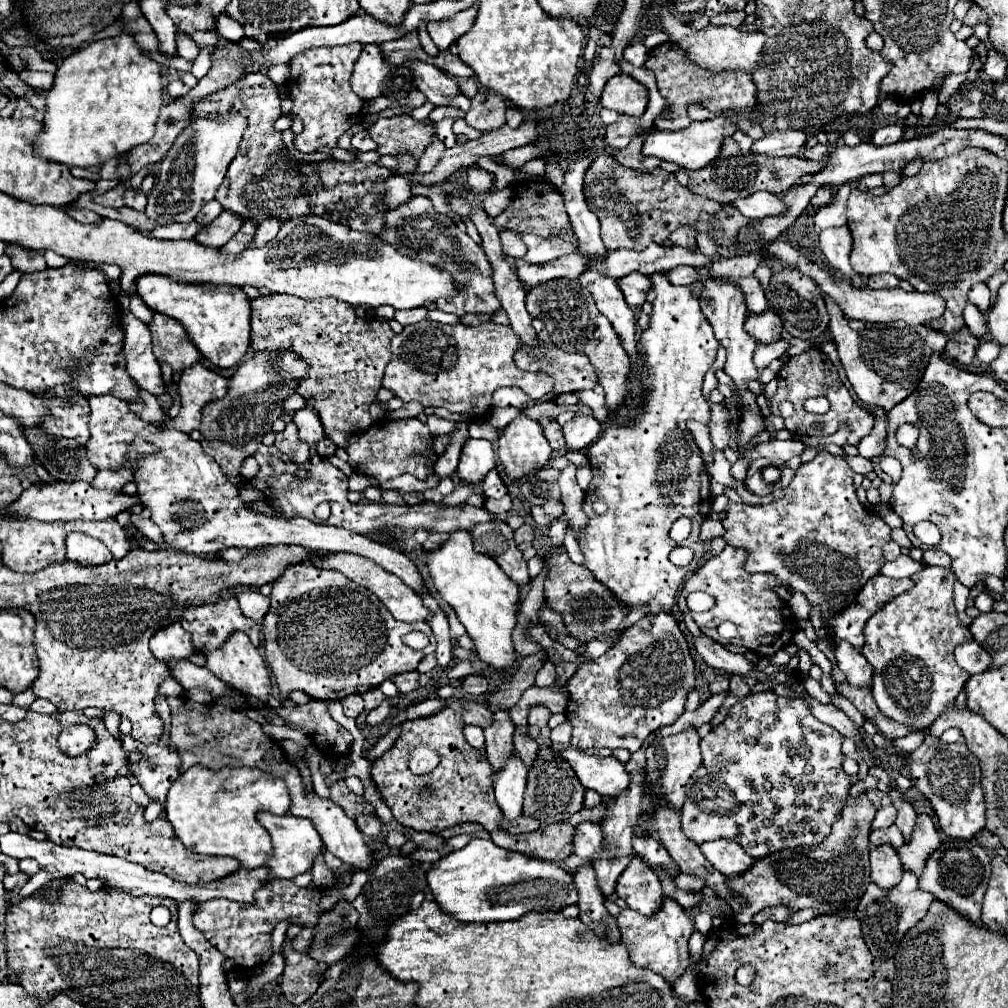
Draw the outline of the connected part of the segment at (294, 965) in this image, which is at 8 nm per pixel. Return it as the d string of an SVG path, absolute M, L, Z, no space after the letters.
M285 943L285 971L281 975L281 991L293 1005L307 1001L319 987L317 981L317 961L305 953L291 949L291 943Z

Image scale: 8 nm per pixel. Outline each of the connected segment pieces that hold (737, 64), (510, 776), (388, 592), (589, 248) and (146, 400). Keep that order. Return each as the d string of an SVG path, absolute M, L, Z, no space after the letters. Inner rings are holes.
M659 7L659 11L661 11L661 15L659 15L661 31L665 31L669 35L669 39L673 43L677 43L689 55L689 59L695 65L699 65L701 69L705 69L709 73L721 73L721 71L753 73L763 63L763 59L761 59L763 45L765 45L763 33L745 33L735 27L713 27L713 25L697 31L689 23L683 23L681 19L677 19L669 11L669 7Z
M511 755L503 769L497 773L495 799L507 821L515 821L521 815L523 791L527 781L527 769L517 755Z
M325 553L325 557L309 557L309 561L317 567L323 567L323 569L333 569L333 571L339 571L343 573L345 577L349 577L351 581L367 587L369 591L373 591L381 601L383 605L391 611L391 615L399 621L405 621L405 623L415 623L419 619L429 619L429 611L423 607L421 603L421 597L413 593L413 589L405 587L405 583L399 579L399 577L393 577L389 571L383 571L375 561L369 561L367 557L359 557L359 555L353 555L353 553Z
M583 157L581 161L575 161L569 167L569 171L565 173L565 185L561 195L565 199L571 225L579 239L579 251L589 255L603 255L607 249L603 247L603 241L599 237L599 221L597 215L593 215L591 209L587 207L583 195L583 177L589 169L589 163L591 159Z
M139 389L141 402L128 403L130 409L140 417L142 421L147 423L162 422L165 418L165 412L158 404L156 397L149 392Z

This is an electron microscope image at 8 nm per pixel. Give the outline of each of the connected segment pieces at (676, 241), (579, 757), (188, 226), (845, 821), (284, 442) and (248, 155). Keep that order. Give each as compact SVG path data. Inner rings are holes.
M689 225L679 227L669 239L671 239L673 245L679 245L679 247L689 247L689 249L695 249L697 247L695 245L695 231Z
M563 749L563 759L573 767L573 771L577 773L579 781L583 783L585 789L593 789L603 797L615 797L621 791L625 791L629 787L629 773L625 771L625 765L619 763L615 757L599 757L599 755L589 755L585 751L579 749Z
M197 221L191 223L169 223L169 225L157 225L149 237L155 239L193 239L197 231L201 231L203 225L199 225Z
M865 793L853 801L847 799L843 815L833 825L831 835L817 847L811 849L785 849L773 853L765 859L759 859L749 873L743 873L737 879L729 879L729 887L745 899L745 905L738 904L734 897L729 899L735 911L738 923L751 923L752 917L765 909L785 905L789 909L815 909L815 915L833 915L833 913L853 913L857 909L857 901L863 897L869 877L869 831L871 821L875 817L875 807L867 799Z
M291 421L287 423L285 431L277 433L275 437L275 447L285 453L293 463L297 465L305 465L309 463L311 459L311 453L309 453L309 445L303 443L299 437L297 437L297 425Z
M247 73L241 77L241 81L235 81L229 85L229 89L221 89L217 93L211 93L209 97L197 101L193 105L193 117L209 117L213 113L221 111L239 111L247 117L247 129L243 133L239 153L229 165L227 177L221 183L217 191L217 201L223 209L239 215L243 221L255 221L261 223L267 217L275 217L279 221L289 221L293 217L311 215L311 205L307 197L307 187L323 187L319 173L311 165L301 165L299 169L287 167L285 161L271 161L273 153L283 153L285 145L281 141L281 133L273 127L273 123L281 117L281 99L277 95L277 85L267 83L263 73ZM289 177L301 177L301 183L287 183Z

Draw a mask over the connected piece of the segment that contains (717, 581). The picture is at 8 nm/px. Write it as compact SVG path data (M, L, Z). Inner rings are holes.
M727 545L727 547L721 551L721 555L717 555L715 559L705 561L705 565L701 565L701 567L685 581L685 585L683 585L683 589L681 589L681 595L677 597L677 607L683 609L683 611L687 611L687 613L691 613L691 617L697 621L699 629L701 629L705 635L709 635L709 637L721 641L723 645L729 645L729 643L743 645L743 647L747 647L749 651L757 653L759 657L767 657L767 659L769 659L769 657L775 655L775 651L779 651L781 647L785 647L785 645L789 645L789 643L793 641L793 635L795 635L795 631L799 629L799 625L797 625L797 619L795 619L795 615L791 613L791 609L785 607L787 603L781 601L779 595L775 593L775 587L781 585L781 583L777 581L777 577L773 577L771 573L755 573L755 575L747 573L747 571L743 569L745 557L747 557L745 549L735 549L735 547L729 547L729 545ZM693 591L705 591L705 593L713 595L713 597L715 597L715 607L713 607L711 611L707 611L707 613L693 613L693 611L689 611L687 607L683 607L687 595L693 593ZM723 621L735 623L737 635L735 635L733 639L723 639L723 637L719 637L717 627L719 627L719 623L723 623Z

